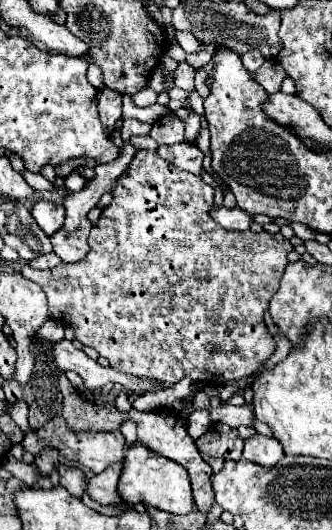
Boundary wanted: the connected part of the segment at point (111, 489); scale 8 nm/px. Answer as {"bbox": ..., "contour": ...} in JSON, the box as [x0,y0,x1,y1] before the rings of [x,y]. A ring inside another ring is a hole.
{"bbox":[88,463,122,505],"contour":[[[116,463],[116,465],[110,465],[108,469],[104,469],[102,473],[94,475],[88,481],[90,499],[94,499],[100,505],[118,505],[122,501],[118,491],[116,491],[120,473],[122,473],[122,465]]]}

